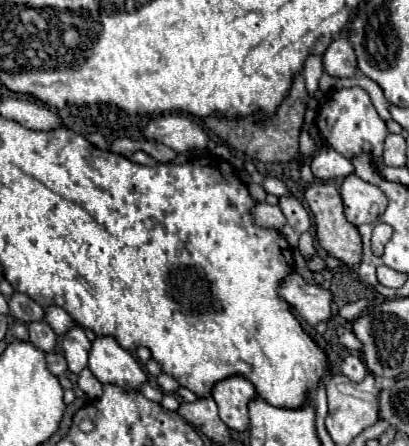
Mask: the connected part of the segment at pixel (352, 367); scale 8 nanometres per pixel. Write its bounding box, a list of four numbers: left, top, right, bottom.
[341,353,369,381]

